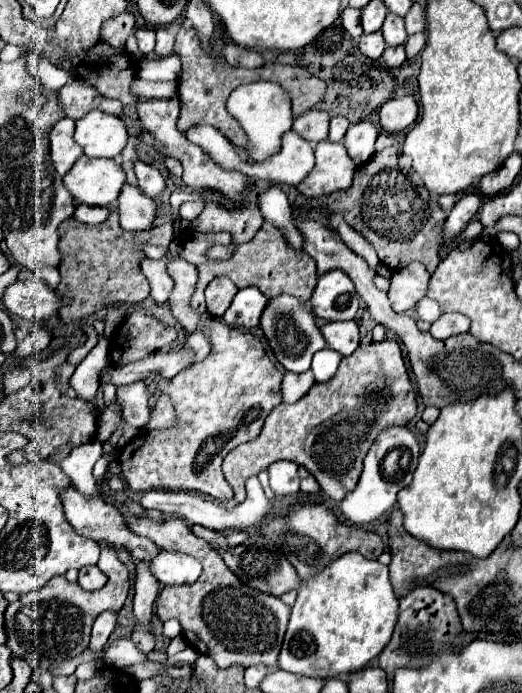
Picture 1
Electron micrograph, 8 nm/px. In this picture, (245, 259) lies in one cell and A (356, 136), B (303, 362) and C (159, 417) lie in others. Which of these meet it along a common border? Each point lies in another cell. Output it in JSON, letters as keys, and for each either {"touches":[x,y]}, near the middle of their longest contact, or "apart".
{"A":"apart","B":{"touches":[291,295]},"C":"apart"}

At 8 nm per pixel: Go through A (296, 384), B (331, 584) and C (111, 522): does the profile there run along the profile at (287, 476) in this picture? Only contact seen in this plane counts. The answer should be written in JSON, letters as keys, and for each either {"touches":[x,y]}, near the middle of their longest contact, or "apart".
{"A":"apart","B":"apart","C":"apart"}

